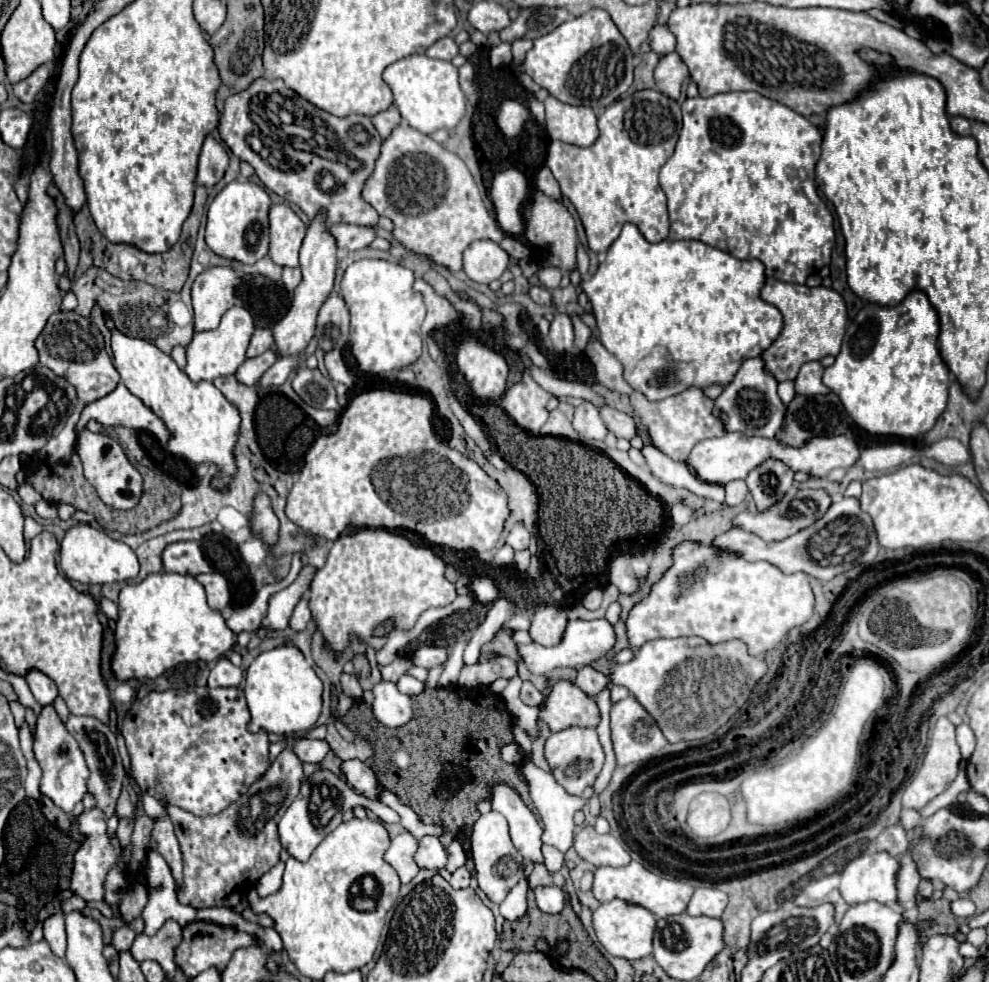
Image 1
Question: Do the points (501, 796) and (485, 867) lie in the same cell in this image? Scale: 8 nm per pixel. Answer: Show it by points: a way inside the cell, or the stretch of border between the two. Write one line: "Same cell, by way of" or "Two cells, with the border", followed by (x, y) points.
Two cells, with the border (492, 810), (498, 811), (508, 820), (512, 843), (518, 849), (519, 854), (522, 855), (523, 862), (526, 863)

